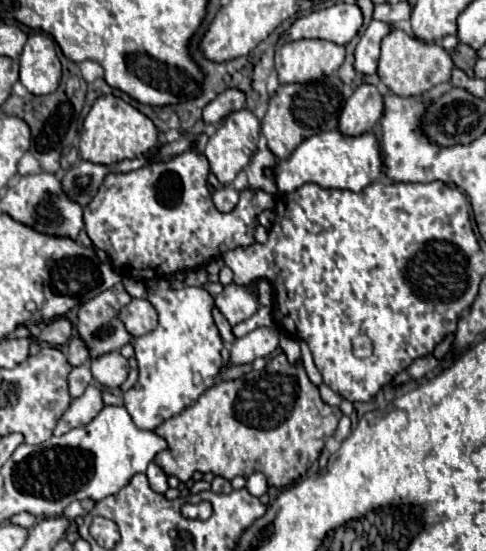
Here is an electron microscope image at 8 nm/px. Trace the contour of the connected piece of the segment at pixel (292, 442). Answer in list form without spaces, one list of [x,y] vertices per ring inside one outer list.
[[[278,354],[262,370],[252,370],[250,374],[232,382],[214,384],[192,406],[158,426],[154,432],[168,442],[170,452],[158,454],[154,462],[168,476],[176,476],[182,482],[190,480],[194,472],[212,472],[226,480],[232,480],[236,476],[248,478],[254,472],[262,472],[270,486],[284,488],[302,478],[308,466],[318,460],[324,442],[334,434],[340,418],[340,408],[322,402],[320,392],[308,380],[304,366],[292,366],[288,364],[284,354]]]

